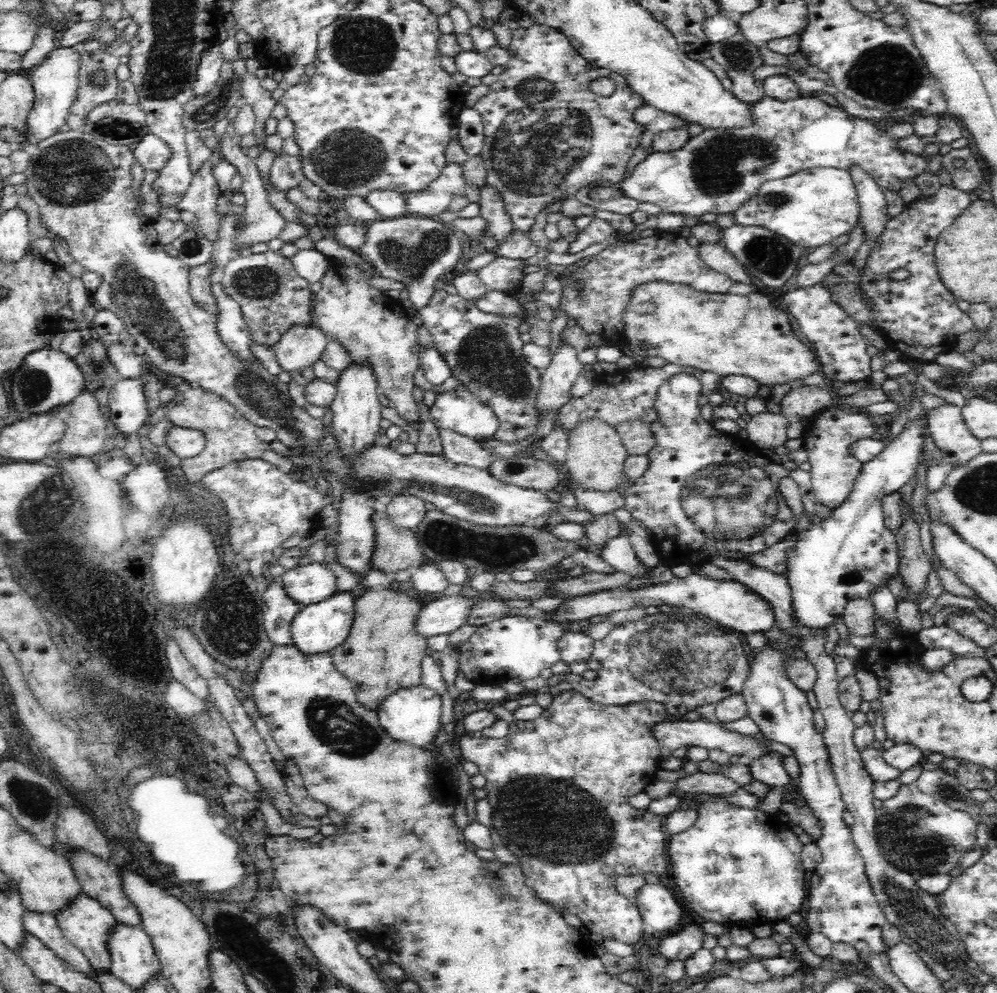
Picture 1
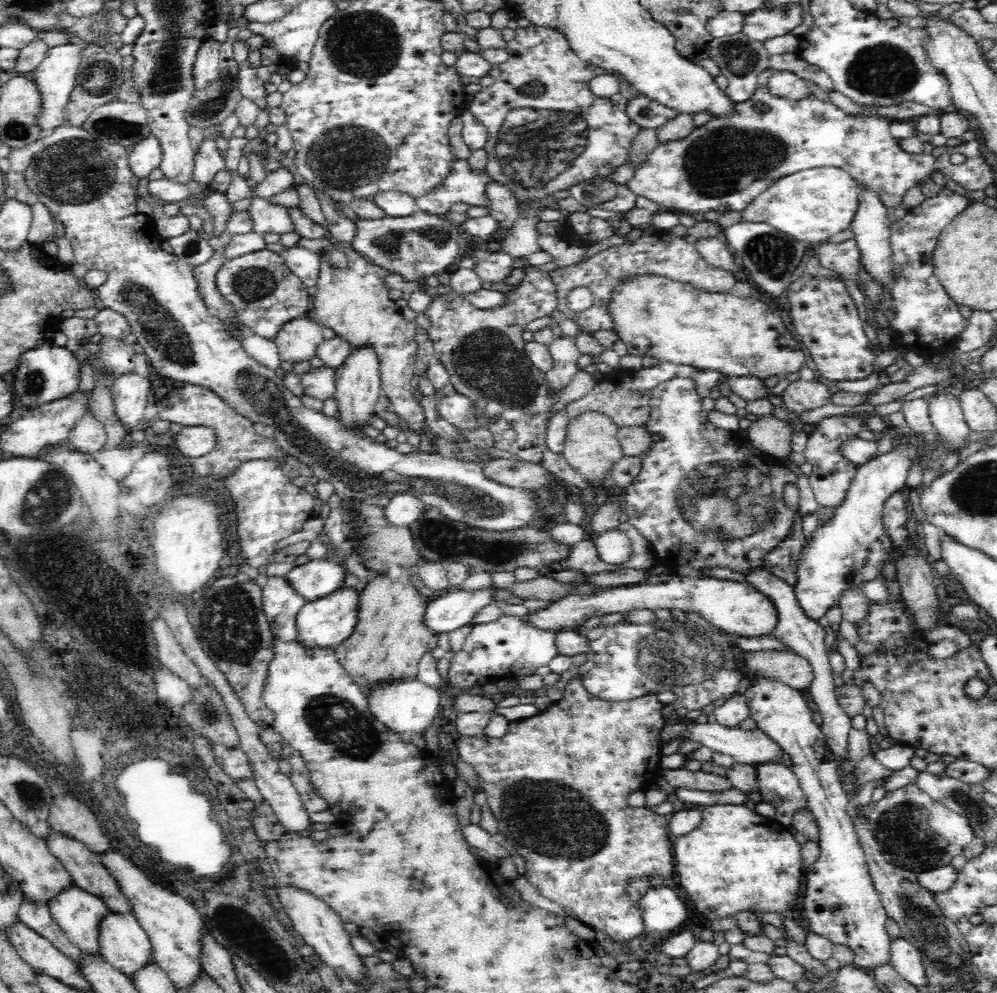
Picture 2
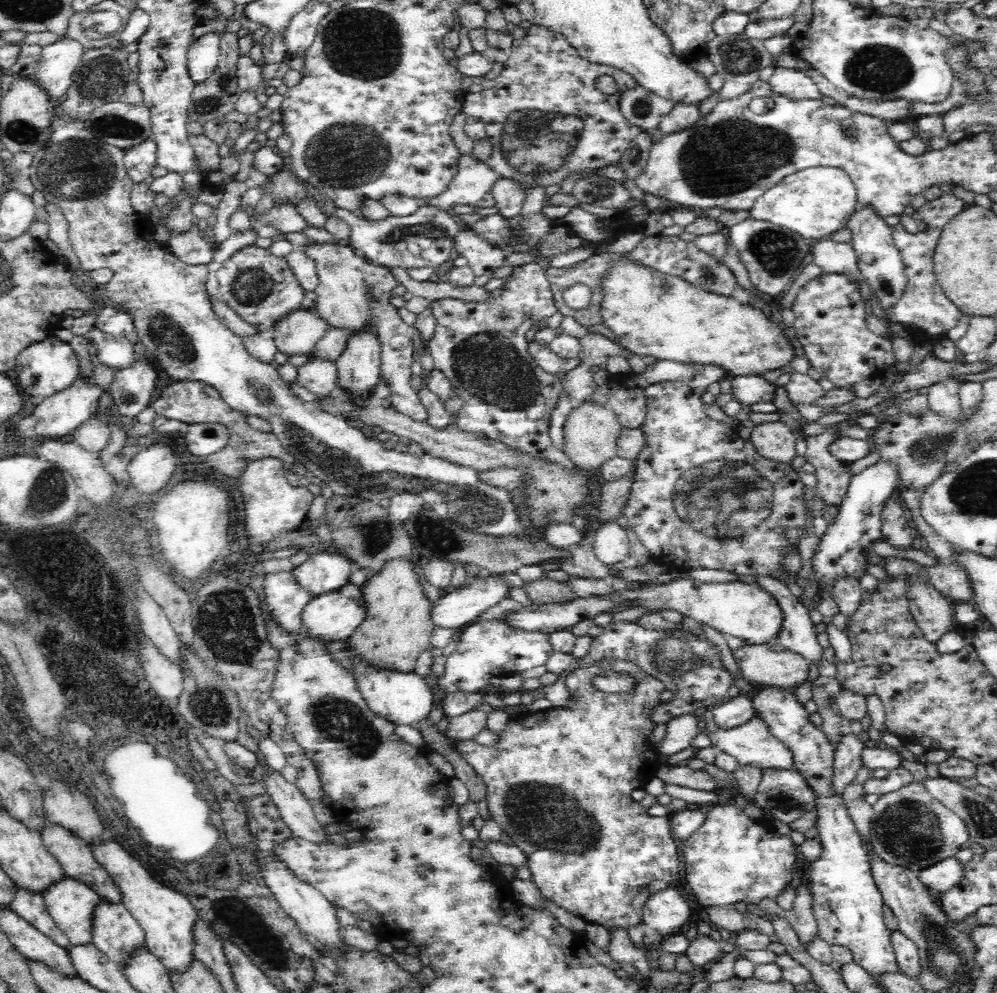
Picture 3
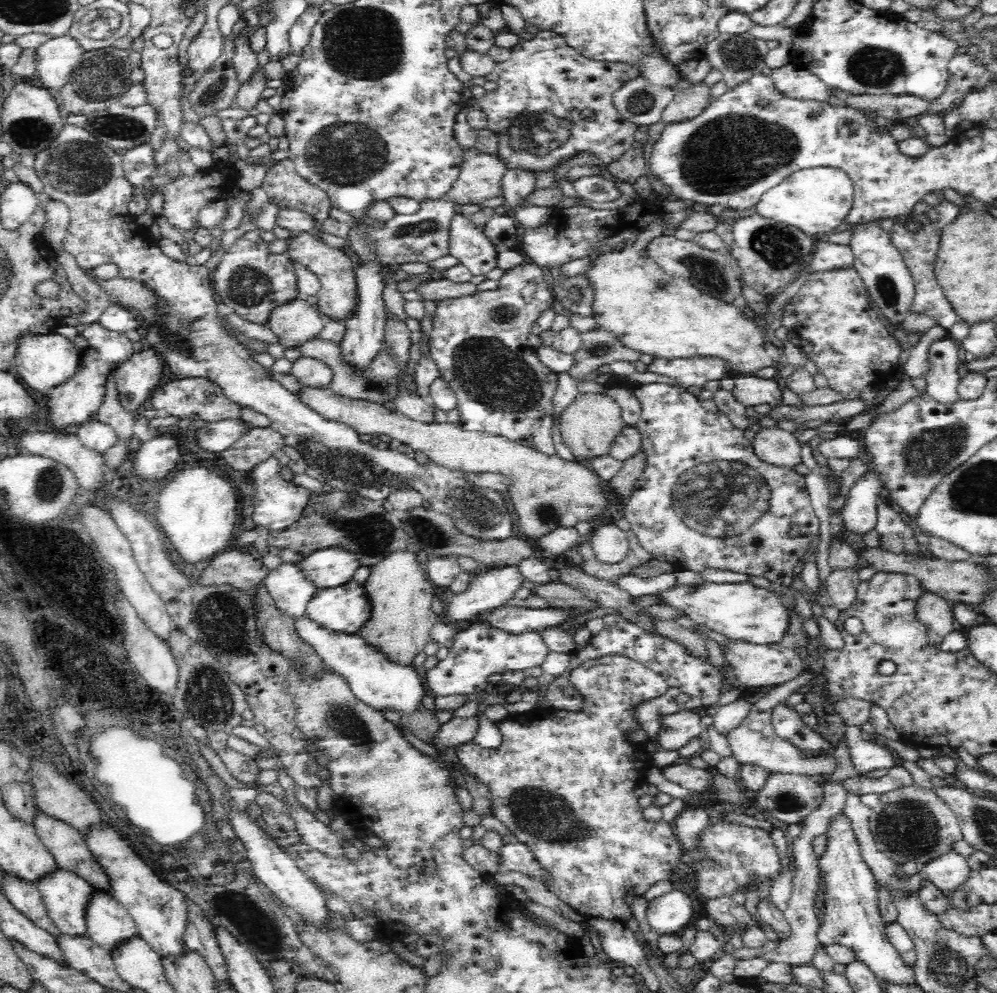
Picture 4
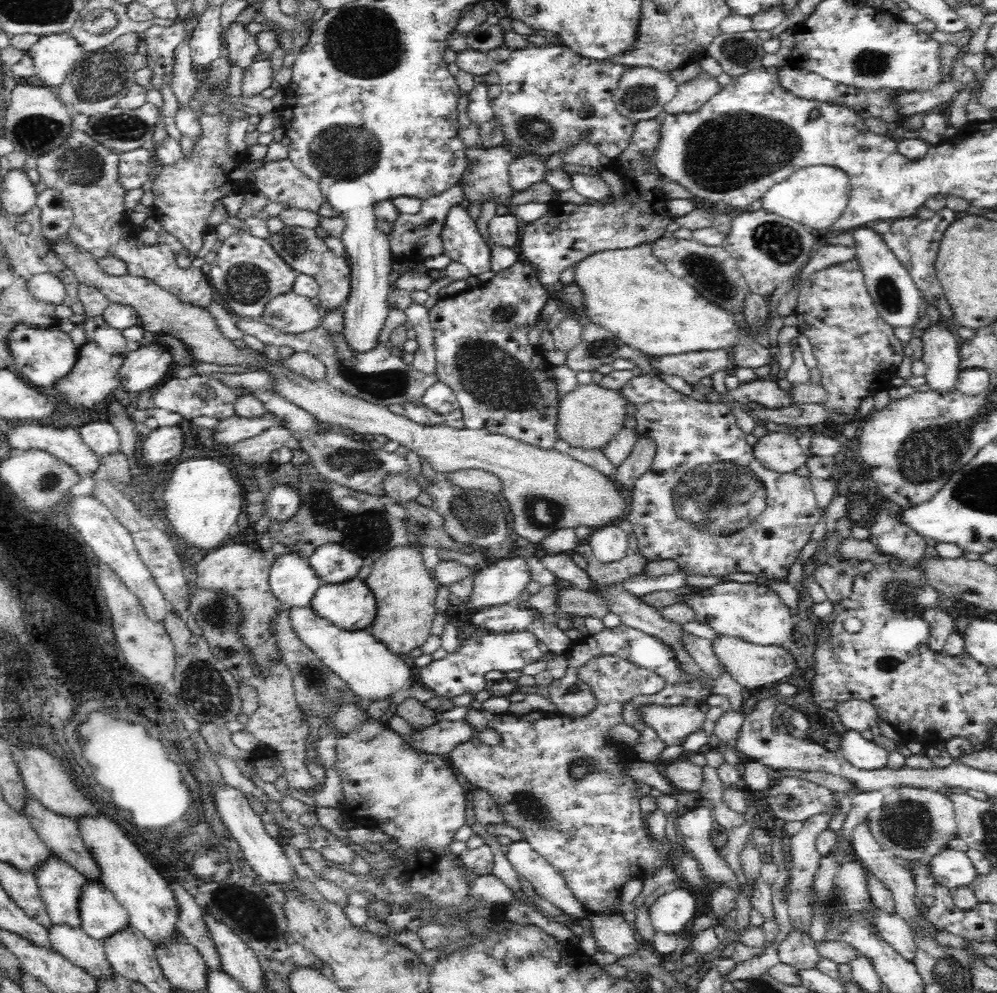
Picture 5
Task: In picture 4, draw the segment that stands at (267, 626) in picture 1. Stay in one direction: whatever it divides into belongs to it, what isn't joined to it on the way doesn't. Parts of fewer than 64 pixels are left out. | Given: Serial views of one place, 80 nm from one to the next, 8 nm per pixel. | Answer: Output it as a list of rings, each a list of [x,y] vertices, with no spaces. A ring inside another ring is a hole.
[[[285,561],[279,568],[269,572],[263,584],[270,593],[275,608],[291,620],[301,618],[317,590],[311,582],[304,579],[299,563]]]

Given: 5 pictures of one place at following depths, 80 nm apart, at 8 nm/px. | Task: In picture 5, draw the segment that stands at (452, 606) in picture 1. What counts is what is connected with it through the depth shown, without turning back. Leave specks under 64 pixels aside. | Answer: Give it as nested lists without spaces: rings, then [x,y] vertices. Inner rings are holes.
[[[514,554],[492,560],[489,565],[477,572],[473,581],[472,596],[458,606],[475,611],[482,607],[514,603],[531,581],[531,573],[526,557]]]

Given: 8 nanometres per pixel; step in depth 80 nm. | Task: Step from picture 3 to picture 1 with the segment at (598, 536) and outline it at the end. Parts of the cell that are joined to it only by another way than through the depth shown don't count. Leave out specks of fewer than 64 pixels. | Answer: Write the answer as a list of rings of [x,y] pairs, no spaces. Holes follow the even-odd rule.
[[[620,534],[606,541],[600,555],[615,571],[630,574],[634,579],[644,578],[652,570],[640,564],[633,544],[626,535]]]

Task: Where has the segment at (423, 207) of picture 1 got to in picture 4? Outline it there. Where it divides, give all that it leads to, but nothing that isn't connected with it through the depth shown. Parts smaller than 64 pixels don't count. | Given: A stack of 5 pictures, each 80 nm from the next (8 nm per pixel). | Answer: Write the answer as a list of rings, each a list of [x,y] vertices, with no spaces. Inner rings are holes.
[[[476,147],[463,151],[462,170],[452,188],[442,197],[462,204],[479,204],[481,207],[496,208],[504,205],[500,195],[500,180],[506,170],[506,161],[498,153],[486,154]]]

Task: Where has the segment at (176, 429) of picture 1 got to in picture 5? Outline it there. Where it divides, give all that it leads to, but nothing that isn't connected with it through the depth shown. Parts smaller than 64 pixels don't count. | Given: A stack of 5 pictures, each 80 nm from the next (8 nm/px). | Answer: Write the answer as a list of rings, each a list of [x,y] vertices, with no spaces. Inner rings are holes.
[[[265,411],[261,417],[254,418],[236,415],[219,420],[218,424],[212,428],[214,431],[213,439],[218,444],[226,444],[226,446],[231,447],[234,443],[258,436],[260,432],[265,432],[267,429],[282,426],[283,424],[280,424],[280,421],[268,411]]]

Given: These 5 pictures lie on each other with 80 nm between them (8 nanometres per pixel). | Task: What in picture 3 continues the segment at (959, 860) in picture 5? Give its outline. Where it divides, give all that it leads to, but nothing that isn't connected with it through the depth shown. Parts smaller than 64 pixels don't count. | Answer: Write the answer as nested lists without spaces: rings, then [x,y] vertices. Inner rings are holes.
[[[955,856],[941,860],[928,868],[918,871],[919,879],[928,889],[938,893],[950,890],[962,880],[964,865]]]

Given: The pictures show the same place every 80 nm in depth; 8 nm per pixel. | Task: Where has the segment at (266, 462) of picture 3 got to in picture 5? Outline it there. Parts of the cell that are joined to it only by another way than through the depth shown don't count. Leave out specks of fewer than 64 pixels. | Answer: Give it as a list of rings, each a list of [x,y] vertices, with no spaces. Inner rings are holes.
[[[278,482],[268,498],[264,498],[266,516],[270,516],[272,520],[280,520],[278,523],[284,523],[298,512],[300,503],[301,495],[297,488]]]

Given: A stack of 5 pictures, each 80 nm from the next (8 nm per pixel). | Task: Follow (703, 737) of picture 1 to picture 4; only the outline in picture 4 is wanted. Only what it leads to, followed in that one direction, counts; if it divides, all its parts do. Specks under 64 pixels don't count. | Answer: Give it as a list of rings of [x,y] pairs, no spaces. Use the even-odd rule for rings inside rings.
[[[800,674],[796,679],[789,680],[774,687],[759,700],[757,700],[750,709],[749,715],[740,723],[738,728],[734,728],[730,734],[726,734],[726,740],[729,742],[735,759],[742,766],[744,764],[752,764],[764,768],[766,771],[772,773],[785,773],[792,775],[807,775],[814,774],[832,775],[837,770],[836,755],[833,750],[824,756],[811,756],[811,754],[803,754],[794,744],[786,742],[786,739],[779,738],[774,732],[774,727],[771,726],[771,718],[769,710],[772,705],[778,701],[785,701],[790,694],[796,692],[798,688],[807,684],[810,676]]]

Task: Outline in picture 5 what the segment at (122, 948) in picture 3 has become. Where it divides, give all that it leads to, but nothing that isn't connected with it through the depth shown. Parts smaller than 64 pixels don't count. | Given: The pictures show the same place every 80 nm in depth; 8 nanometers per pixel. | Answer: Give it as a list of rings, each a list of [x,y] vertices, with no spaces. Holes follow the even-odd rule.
[[[88,880],[81,892],[79,908],[83,932],[102,942],[131,925],[127,911],[101,880]]]

